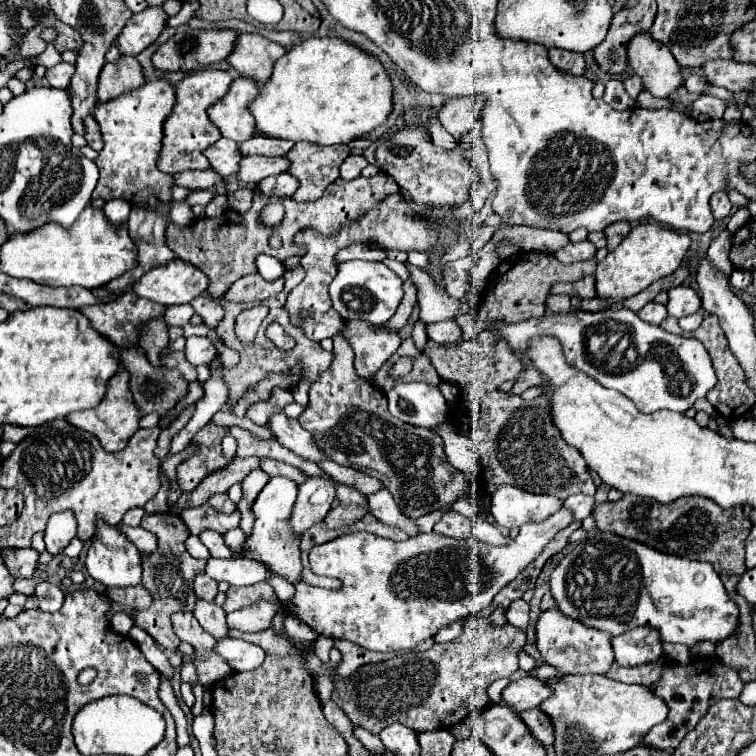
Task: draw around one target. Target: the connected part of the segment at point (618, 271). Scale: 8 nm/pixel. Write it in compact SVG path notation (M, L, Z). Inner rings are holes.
M661 224L635 226L627 234L627 238L613 252L609 252L603 262L597 264L597 270L595 270L597 298L603 298L609 306L613 306L613 304L641 292L649 284L673 274L679 268L689 244L691 244L691 238L687 234L669 230Z

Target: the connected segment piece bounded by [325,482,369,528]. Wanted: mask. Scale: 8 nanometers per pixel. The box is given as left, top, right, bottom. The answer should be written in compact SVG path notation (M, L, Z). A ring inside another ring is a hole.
M335 482L335 486L337 486L337 498L341 500L341 506L337 506L335 510L331 510L327 514L325 520L327 520L329 528L351 524L353 520L357 520L359 516L365 516L369 512L365 496L361 496L355 488L343 486L339 482Z

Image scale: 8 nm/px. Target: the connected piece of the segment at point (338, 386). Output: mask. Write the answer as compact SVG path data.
M344 328L336 333L333 339L334 360L331 368L321 372L317 382L313 382L309 390L309 408L301 416L301 426L313 434L319 450L339 466L349 466L355 470L361 470L377 480L381 480L385 486L391 482L391 496L397 502L399 510L407 518L419 518L423 514L435 512L435 510L449 510L451 504L460 496L476 497L467 474L453 468L445 456L443 440L433 430L417 428L411 424L405 424L389 414L387 410L387 398L375 386L367 380L359 380L353 372L354 353L343 336Z

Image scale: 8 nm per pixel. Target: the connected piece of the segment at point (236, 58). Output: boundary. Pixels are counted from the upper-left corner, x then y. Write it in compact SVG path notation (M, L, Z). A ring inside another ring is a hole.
M239 34L233 52L227 56L229 66L245 78L251 78L259 86L271 76L271 68L279 56L287 50L259 34Z

